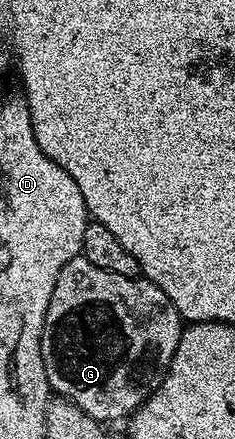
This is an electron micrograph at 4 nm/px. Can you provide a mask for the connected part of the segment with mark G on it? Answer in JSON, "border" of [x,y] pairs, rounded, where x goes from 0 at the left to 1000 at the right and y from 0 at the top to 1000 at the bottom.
{"border":[[[345,581],[315,585],[260,608],[191,718],[174,809],[200,870],[255,907],[315,913],[396,954],[468,964],[553,952],[694,868],[783,747],[787,733],[719,672],[621,631],[481,626],[481,617],[430,617]]]}

